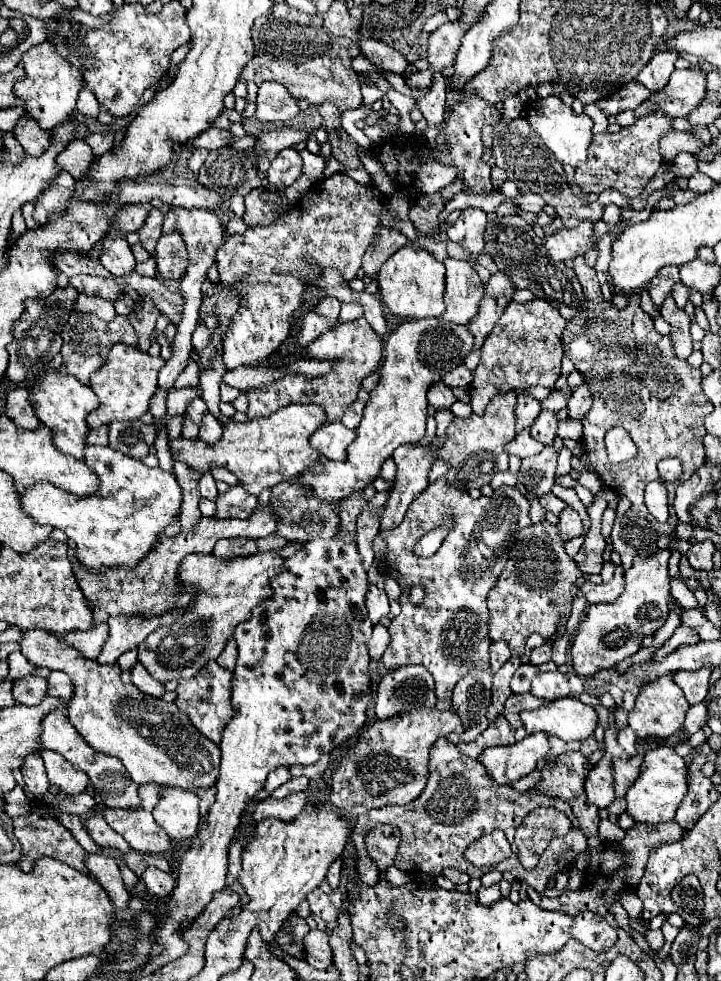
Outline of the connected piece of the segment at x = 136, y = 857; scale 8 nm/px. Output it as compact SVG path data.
M128 851L122 855L122 861L128 865L128 869L132 869L138 877L142 875L142 871L150 865L162 869L162 871L170 871L170 865L166 859L158 857L158 855L146 855L146 853L138 853L138 851Z

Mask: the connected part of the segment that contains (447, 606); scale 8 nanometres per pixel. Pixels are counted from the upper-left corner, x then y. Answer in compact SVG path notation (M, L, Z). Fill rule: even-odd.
M440 477L434 483L430 483L426 487L426 491L422 495L418 495L418 499L414 499L410 503L410 507L408 507L408 511L398 527L380 529L378 535L388 545L388 553L386 553L386 559L382 563L382 573L392 575L400 583L400 589L402 589L402 595L400 595L402 613L398 617L394 617L390 627L388 627L392 641L390 641L386 653L382 655L384 669L392 671L392 669L404 667L408 663L422 663L432 673L432 677L436 681L436 697L450 701L452 689L456 687L456 683L460 679L464 679L472 669L488 669L490 667L488 649L490 649L492 639L488 637L490 613L486 607L486 597L506 565L508 551L516 539L514 531L532 525L532 521L528 517L528 509L530 509L530 503L514 487L500 487L498 491L494 491L492 497L472 499L466 491L460 493L458 489L450 487L444 477ZM448 517L454 521L454 525L448 531L448 535L444 537L438 553L428 557L428 559L414 555L416 541L422 535L426 535L428 531L442 527ZM416 585L424 589L422 603L410 601L410 589Z

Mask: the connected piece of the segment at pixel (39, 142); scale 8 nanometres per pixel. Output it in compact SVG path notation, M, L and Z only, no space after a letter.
M22 119L22 127L16 125L14 135L24 151L32 157L42 155L50 147L50 131L42 131L38 125L34 125L32 119Z

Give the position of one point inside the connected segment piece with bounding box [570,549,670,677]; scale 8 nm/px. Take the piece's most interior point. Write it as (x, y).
(609, 633)

